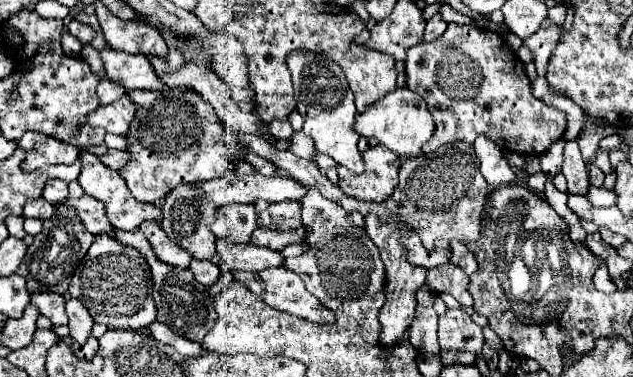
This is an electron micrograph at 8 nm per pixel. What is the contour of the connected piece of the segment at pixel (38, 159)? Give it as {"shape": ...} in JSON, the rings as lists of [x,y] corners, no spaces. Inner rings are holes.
{"shape":[[[26,132],[18,142],[18,148],[26,154],[22,162],[24,172],[34,172],[36,168],[56,164],[74,164],[78,158],[78,148],[50,140],[50,136],[42,136],[40,132]]]}

